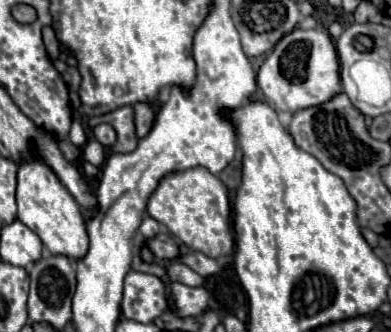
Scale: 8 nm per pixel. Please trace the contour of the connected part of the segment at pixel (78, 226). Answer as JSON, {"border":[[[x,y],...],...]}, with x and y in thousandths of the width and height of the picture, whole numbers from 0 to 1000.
{"border":[[[100,476],[79,488],[54,488],[43,524],[43,657],[79,687],[115,747],[136,771],[166,771],[187,783],[207,783],[228,747],[223,681],[207,645],[202,614],[176,590],[166,560],[136,530],[125,500],[115,500]]]}

